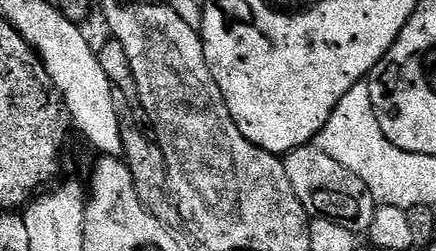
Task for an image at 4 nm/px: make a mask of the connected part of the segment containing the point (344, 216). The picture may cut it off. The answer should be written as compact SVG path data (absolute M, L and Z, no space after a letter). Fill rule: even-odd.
M311 143L290 150L283 157L286 166L286 178L290 178L290 186L294 186L294 194L298 194L298 202L308 211L309 217L317 220L329 220L354 234L366 234L370 230L370 222L374 222L374 214L378 207L374 194L346 166L334 162L330 154Z

